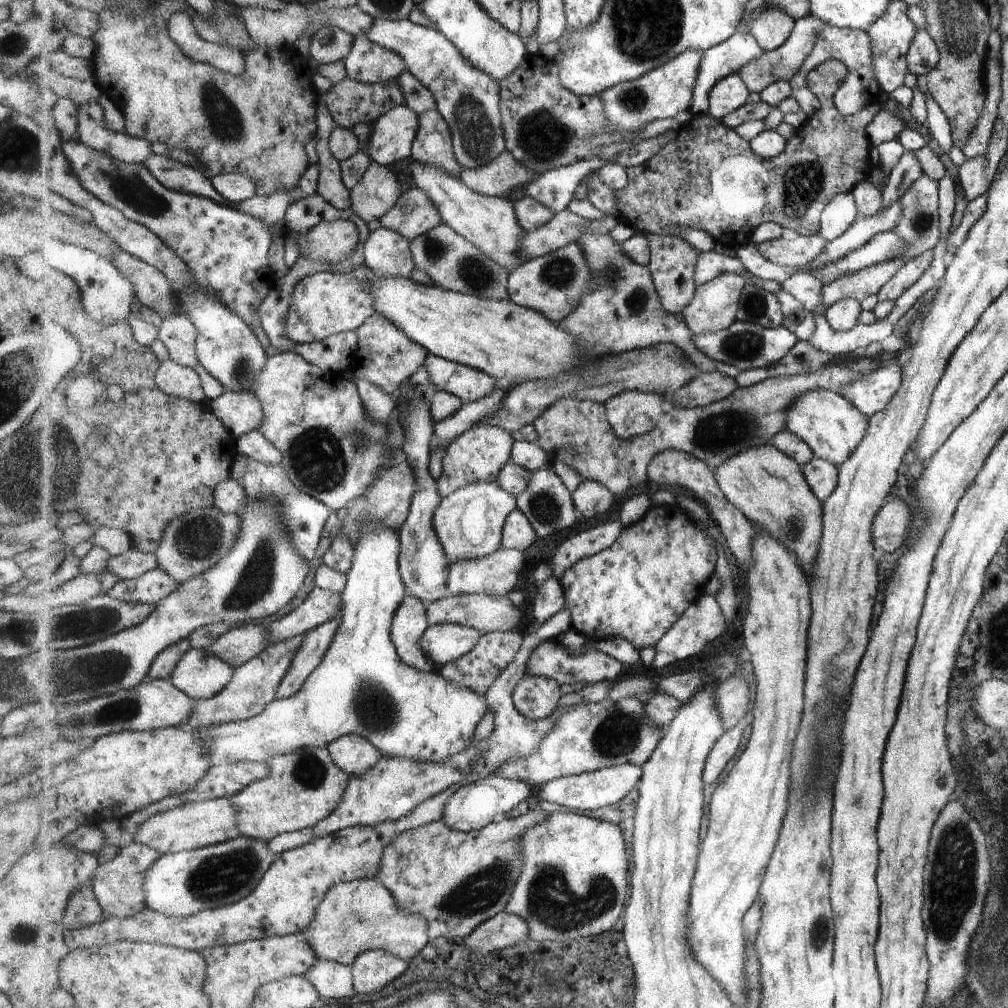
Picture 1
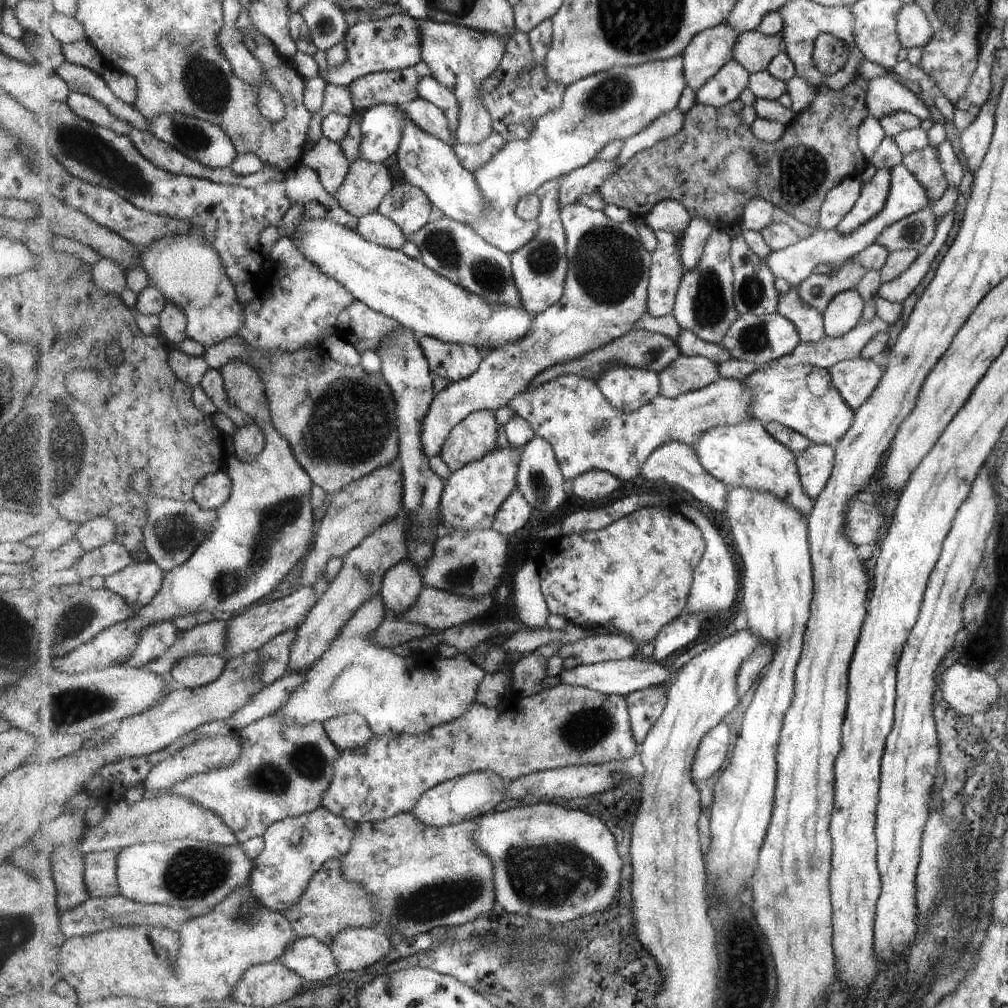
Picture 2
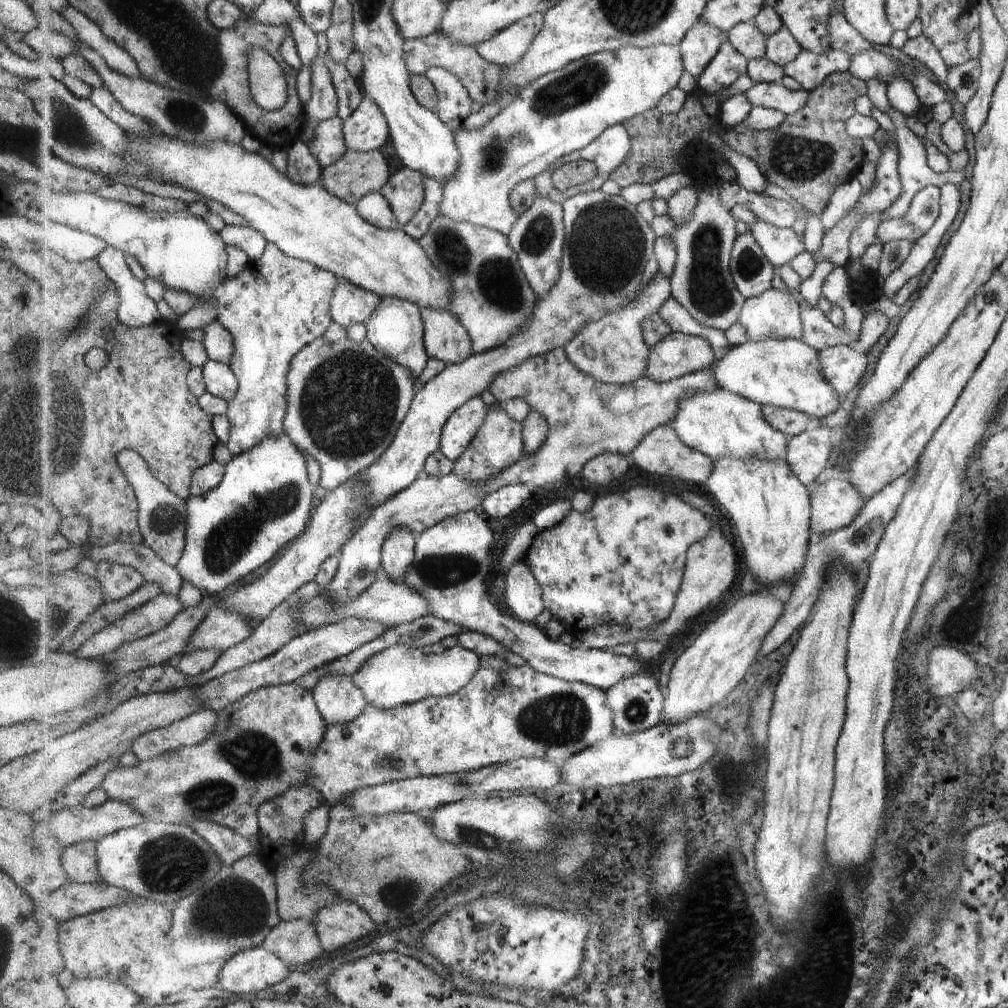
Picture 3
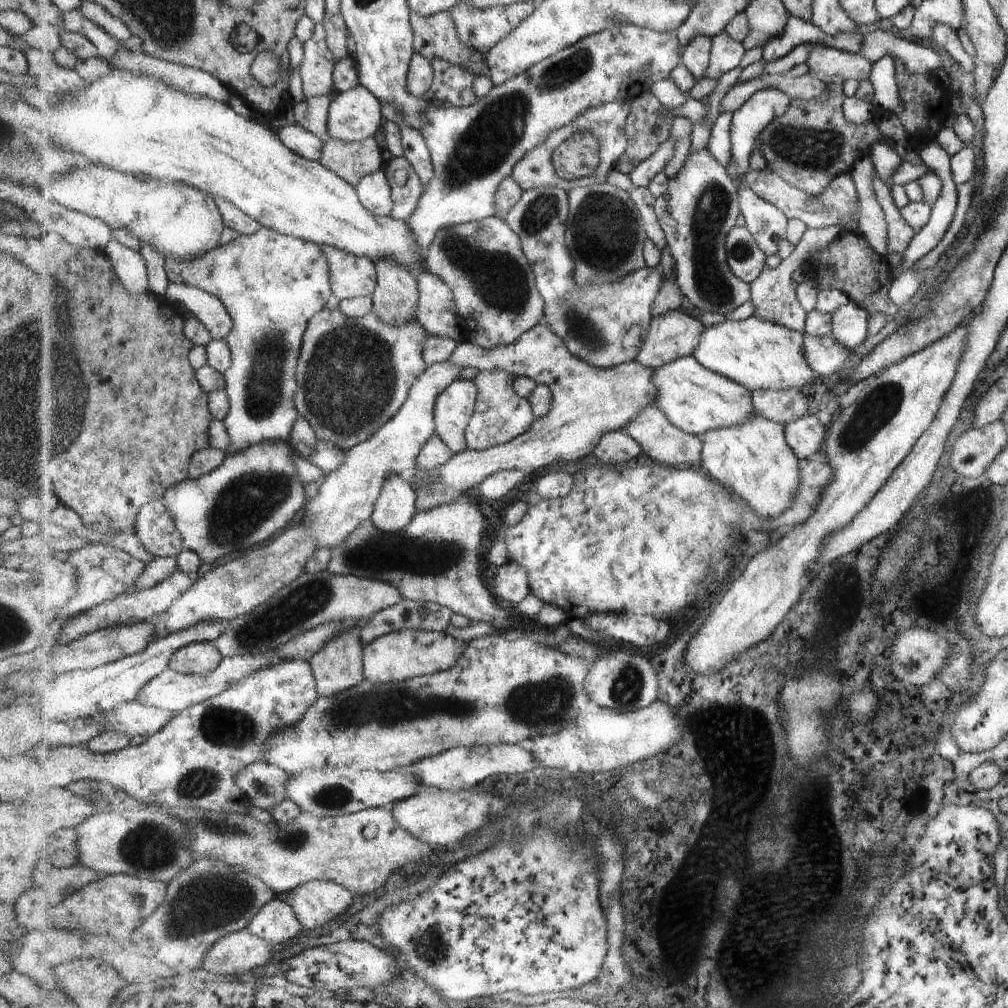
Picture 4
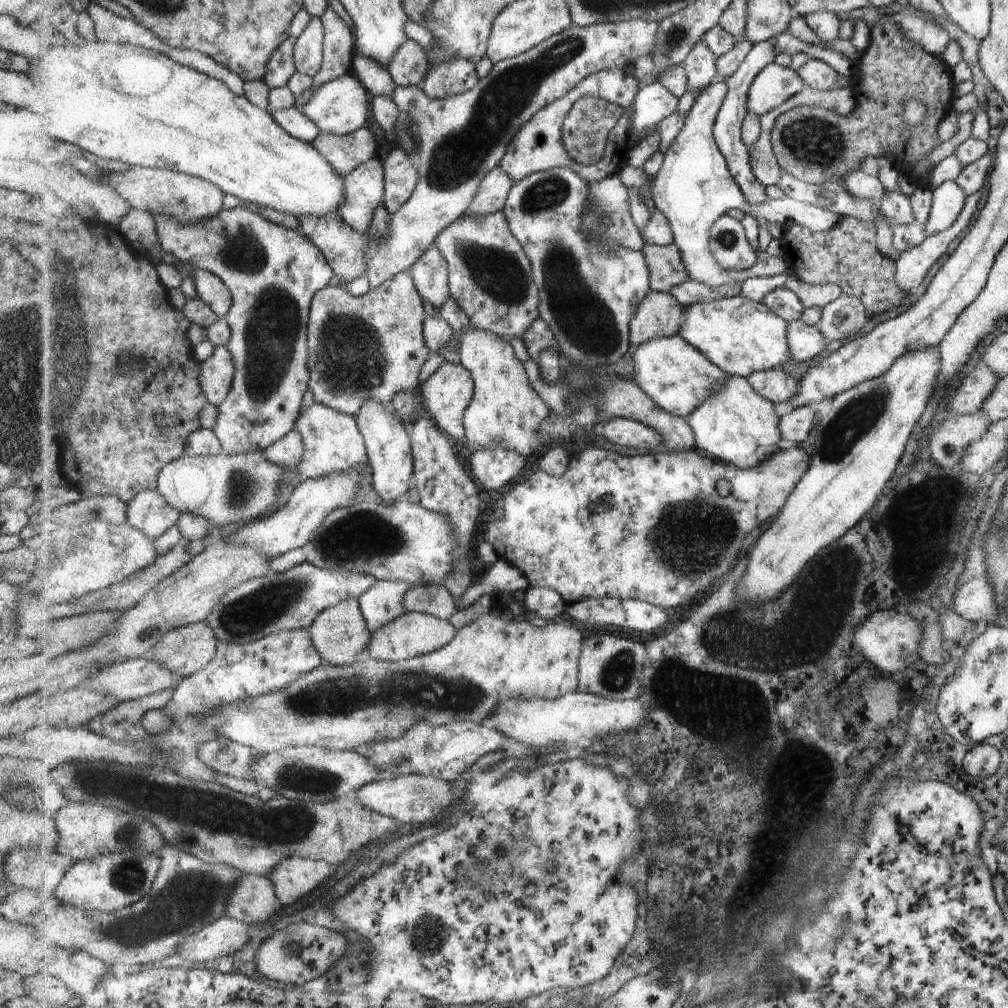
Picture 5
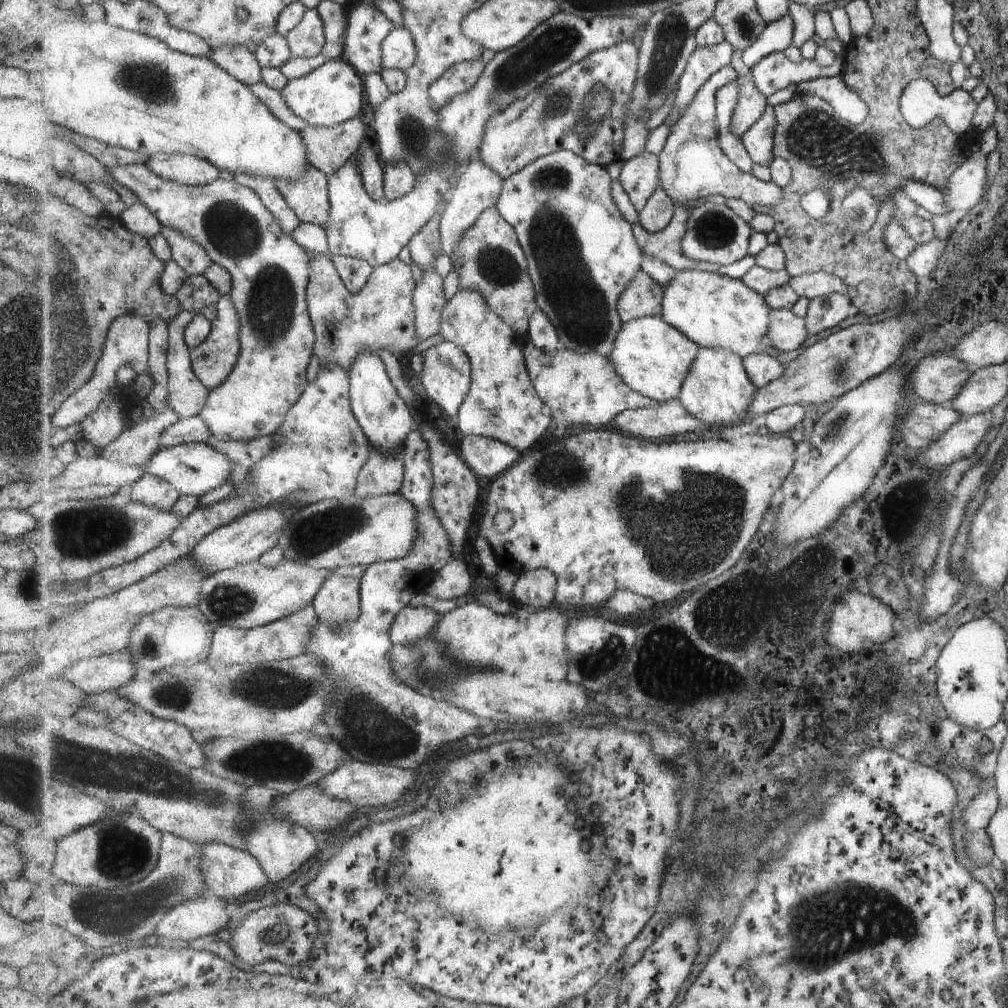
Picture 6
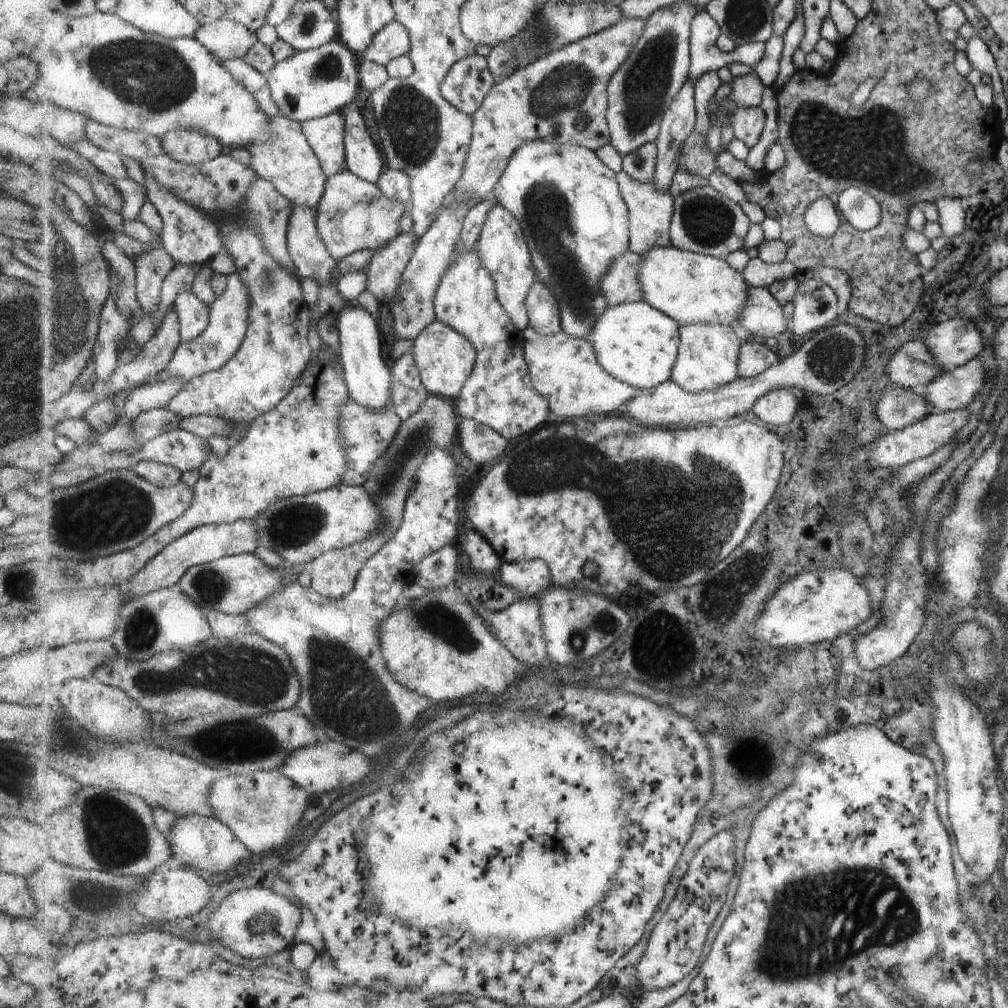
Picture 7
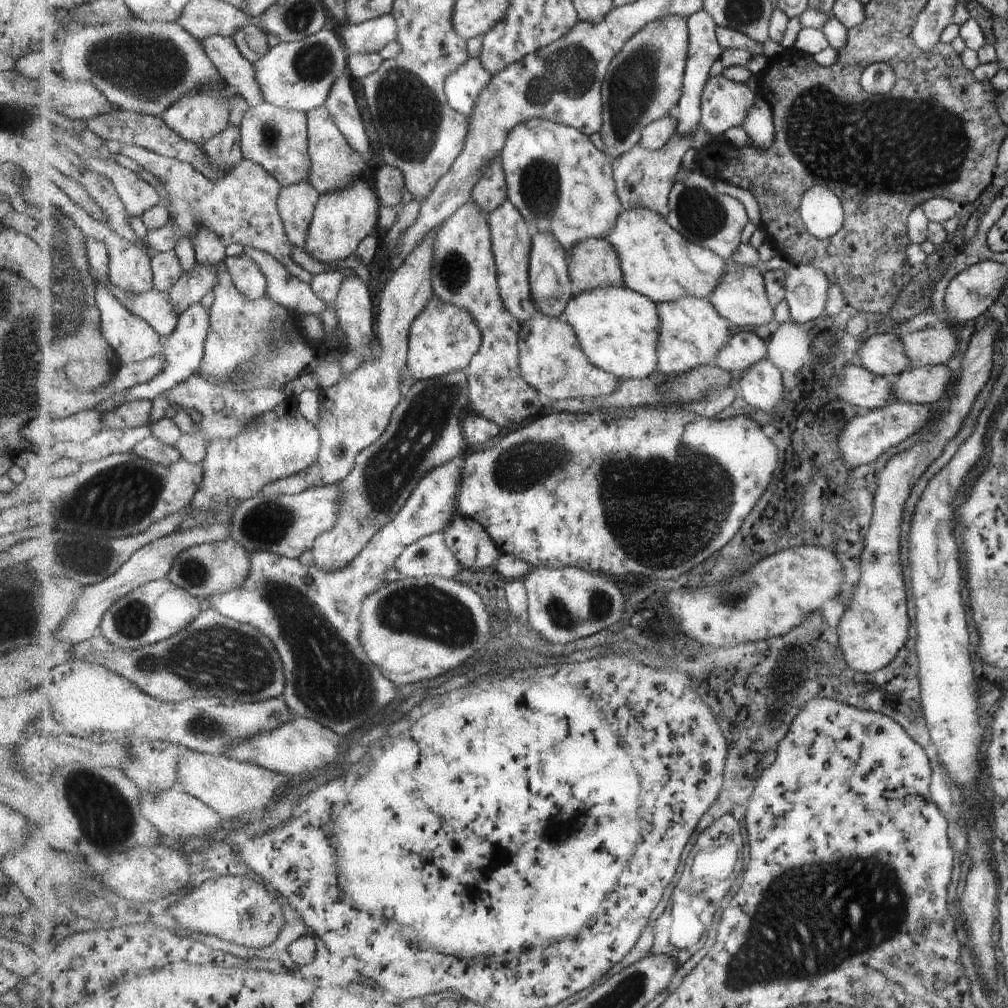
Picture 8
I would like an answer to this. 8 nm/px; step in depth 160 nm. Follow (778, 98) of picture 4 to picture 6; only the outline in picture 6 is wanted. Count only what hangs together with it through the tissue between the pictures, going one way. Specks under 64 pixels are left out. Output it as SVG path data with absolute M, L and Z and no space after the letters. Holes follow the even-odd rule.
M774 53L753 67L752 74L758 90L769 99L790 85L799 85L822 77L842 77L845 70L845 60L842 57L836 57L831 66L823 67L815 60L796 64L784 53Z

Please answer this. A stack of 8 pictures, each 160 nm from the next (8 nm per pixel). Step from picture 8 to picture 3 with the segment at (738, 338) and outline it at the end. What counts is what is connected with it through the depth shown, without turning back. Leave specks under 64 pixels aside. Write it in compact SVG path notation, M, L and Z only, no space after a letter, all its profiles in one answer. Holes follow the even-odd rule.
M766 405L762 407L762 412L767 423L770 423L776 430L783 432L788 438L809 430L815 424L809 414L803 414L799 410Z

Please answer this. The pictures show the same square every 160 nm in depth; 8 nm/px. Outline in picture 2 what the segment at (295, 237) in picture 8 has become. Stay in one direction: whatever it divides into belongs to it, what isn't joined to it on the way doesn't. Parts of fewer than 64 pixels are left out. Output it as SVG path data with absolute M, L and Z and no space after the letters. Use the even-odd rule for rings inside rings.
M321 346L304 348L294 353L275 353L269 358L264 389L272 423L290 443L294 455L314 485L327 493L339 493L353 481L370 475L374 470L398 465L400 440L396 410L398 402L381 375L367 375L362 364L342 366Z

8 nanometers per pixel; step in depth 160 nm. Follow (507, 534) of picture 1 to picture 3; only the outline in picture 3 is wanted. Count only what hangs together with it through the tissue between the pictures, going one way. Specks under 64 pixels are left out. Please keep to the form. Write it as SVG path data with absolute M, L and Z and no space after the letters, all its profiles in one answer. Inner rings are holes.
M509 484L505 488L499 488L497 492L487 494L481 511L486 513L492 519L505 518L515 514L517 510L523 508L523 504L531 498L532 490L525 484Z

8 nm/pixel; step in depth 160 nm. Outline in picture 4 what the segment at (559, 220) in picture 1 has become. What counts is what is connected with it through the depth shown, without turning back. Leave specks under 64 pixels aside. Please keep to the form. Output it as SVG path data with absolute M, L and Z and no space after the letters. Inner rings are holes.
M625 24L620 28L587 36L549 58L543 58L527 72L513 76L503 86L493 85L488 94L478 98L473 106L437 107L427 102L429 108L423 116L425 124L420 132L431 154L435 178L424 186L423 197L408 223L421 250L421 256L427 258L427 247L434 241L439 230L496 216L495 194L499 190L499 184L505 178L511 177L515 166L527 156L527 152L543 144L551 132L571 124L573 120L577 120L577 116L585 114L585 110L593 106L601 106L613 100L630 102L635 96L650 90L655 81L668 80L671 72L682 65L681 50L681 42L675 32L657 32L643 26Z

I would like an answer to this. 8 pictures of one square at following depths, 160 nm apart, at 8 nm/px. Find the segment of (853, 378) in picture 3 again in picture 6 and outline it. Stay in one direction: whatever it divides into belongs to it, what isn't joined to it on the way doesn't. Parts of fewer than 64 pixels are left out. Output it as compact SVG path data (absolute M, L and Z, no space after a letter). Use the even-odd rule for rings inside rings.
M771 308L771 328L767 332L767 342L782 352L797 350L807 340L805 319L795 315L792 310Z

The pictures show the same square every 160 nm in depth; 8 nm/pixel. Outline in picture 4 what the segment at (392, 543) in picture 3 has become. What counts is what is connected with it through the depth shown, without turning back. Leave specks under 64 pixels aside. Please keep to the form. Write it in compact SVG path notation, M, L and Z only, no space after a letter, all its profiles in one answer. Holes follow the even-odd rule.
M391 474L375 502L375 526L391 534L407 528L418 511L415 498L413 484L403 474Z

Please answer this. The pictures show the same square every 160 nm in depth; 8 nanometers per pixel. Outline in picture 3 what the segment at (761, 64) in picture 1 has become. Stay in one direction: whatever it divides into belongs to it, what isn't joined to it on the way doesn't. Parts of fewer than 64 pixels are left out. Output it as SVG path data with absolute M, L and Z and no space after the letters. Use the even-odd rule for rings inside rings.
M753 21L734 26L728 32L728 40L745 58L766 58L766 38Z

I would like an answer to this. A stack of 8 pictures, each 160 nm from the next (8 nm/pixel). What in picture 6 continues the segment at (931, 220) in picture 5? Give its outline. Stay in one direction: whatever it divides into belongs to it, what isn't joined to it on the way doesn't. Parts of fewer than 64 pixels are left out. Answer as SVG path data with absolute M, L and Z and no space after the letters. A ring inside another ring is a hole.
M979 150L969 152L965 162L949 176L950 182L944 184L940 194L951 216L959 210L968 211L981 201L986 191L983 190L987 174L986 162L987 158Z

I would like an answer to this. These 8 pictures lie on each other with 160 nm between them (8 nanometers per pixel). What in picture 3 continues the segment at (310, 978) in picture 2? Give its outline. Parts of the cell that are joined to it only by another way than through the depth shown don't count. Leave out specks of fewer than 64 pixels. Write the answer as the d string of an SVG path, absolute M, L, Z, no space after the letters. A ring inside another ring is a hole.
M281 920L267 934L263 946L288 966L311 964L325 954L313 923L305 920Z

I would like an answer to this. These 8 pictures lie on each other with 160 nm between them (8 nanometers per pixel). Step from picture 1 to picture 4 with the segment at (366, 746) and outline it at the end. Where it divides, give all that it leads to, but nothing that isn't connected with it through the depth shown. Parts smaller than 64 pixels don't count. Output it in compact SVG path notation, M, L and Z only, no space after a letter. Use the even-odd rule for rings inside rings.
M355 626L343 634L339 634L337 638L333 638L331 642L327 642L323 646L321 652L317 652L313 658L311 658L310 664L313 668L313 674L317 680L318 696L335 696L335 694L341 694L345 692L347 688L355 688L363 682L364 670L364 654L366 645L363 644L363 640L359 638L360 627Z

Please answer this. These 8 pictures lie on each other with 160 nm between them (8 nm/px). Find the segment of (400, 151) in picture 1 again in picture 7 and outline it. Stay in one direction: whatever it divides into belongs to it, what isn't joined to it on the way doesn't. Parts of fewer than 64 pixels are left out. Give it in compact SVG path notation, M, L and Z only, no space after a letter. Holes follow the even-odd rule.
M335 39L319 48L297 51L293 58L277 62L268 80L281 115L303 123L343 110L343 106L354 101L357 94L359 61L340 39Z

